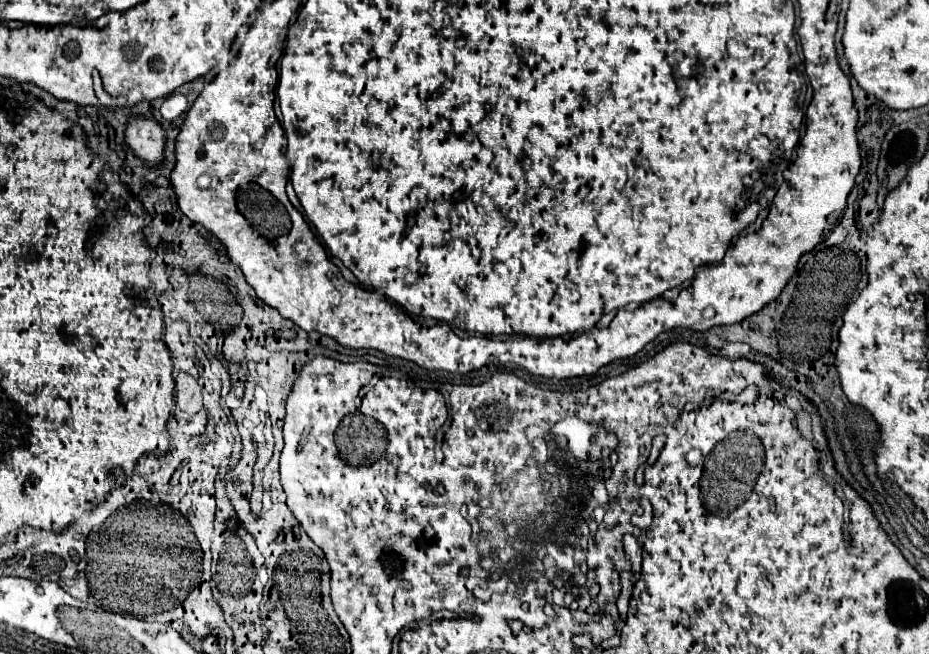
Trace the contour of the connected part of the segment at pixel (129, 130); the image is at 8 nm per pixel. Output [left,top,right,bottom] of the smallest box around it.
[126,119,166,165]

